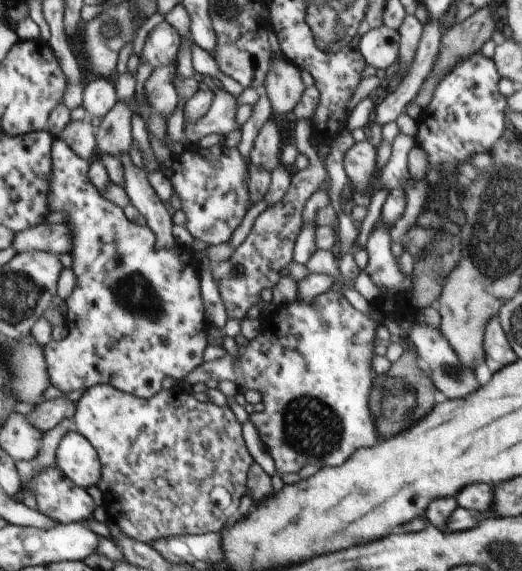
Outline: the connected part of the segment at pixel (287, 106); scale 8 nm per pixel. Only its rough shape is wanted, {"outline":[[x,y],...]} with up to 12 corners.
{"outline":[[273,59],[265,87],[273,113],[290,113],[306,87],[301,70]]}

